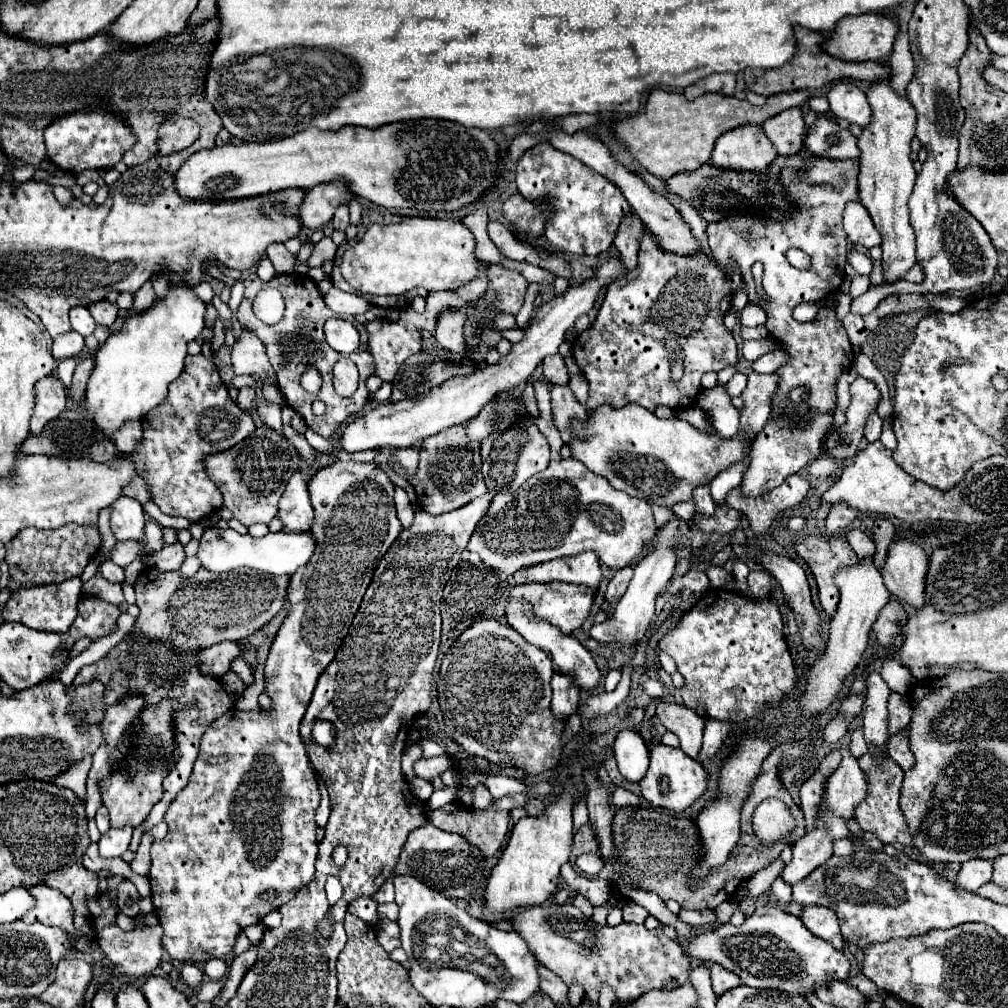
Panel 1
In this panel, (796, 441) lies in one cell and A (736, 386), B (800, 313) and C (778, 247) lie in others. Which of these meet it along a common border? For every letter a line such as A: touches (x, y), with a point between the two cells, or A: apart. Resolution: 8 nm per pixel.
A: apart
B: apart
C: touches (803, 421)

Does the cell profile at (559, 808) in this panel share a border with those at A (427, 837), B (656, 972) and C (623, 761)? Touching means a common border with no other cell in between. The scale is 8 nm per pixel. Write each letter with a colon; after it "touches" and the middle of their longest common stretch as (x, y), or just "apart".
A: touches (486, 878)
B: touches (535, 905)
C: apart

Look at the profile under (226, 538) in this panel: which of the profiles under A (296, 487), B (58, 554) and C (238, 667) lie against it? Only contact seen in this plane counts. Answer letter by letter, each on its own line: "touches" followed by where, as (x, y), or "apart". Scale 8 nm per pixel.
A: touches (297, 532)
B: apart
C: apart

